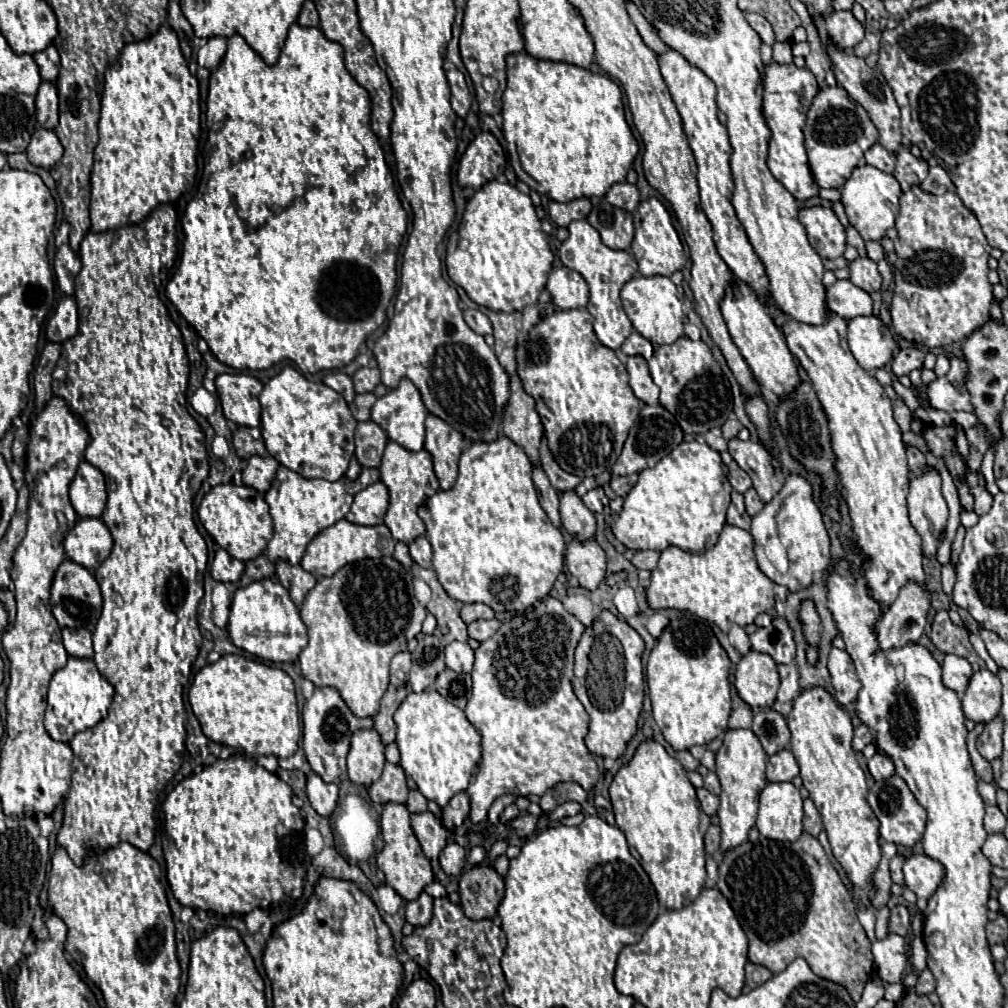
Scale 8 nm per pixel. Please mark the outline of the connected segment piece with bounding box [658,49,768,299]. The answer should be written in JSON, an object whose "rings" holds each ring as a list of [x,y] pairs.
{"rings":[[[668,49],[666,53],[658,55],[658,65],[660,65],[660,73],[668,85],[668,91],[676,103],[676,109],[682,117],[682,127],[684,133],[688,137],[690,149],[696,157],[696,165],[698,165],[698,187],[700,187],[700,199],[702,199],[702,211],[706,213],[708,221],[712,223],[714,229],[714,243],[716,249],[720,253],[720,257],[726,261],[726,265],[730,267],[730,271],[736,275],[736,279],[746,281],[760,299],[764,299],[768,295],[768,281],[762,269],[762,263],[758,261],[746,231],[742,229],[734,207],[730,203],[732,197],[732,173],[730,173],[730,143],[728,143],[728,133],[726,127],[718,121],[718,107],[716,107],[716,85],[710,81],[710,77],[706,77],[698,67],[690,65],[688,59],[678,53],[676,49]]]}

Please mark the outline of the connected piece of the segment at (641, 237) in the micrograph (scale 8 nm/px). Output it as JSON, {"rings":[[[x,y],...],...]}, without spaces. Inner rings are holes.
{"rings":[[[656,197],[640,202],[636,213],[633,214],[633,220],[635,232],[631,244],[632,255],[638,263],[638,271],[644,277],[652,277],[652,275],[670,277],[674,271],[680,271],[686,265],[684,247],[680,243],[680,237],[678,237],[674,226],[675,219]]]}

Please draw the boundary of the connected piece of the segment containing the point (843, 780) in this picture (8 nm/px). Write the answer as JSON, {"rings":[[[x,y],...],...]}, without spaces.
{"rings":[[[812,685],[794,699],[786,721],[788,729],[792,731],[790,751],[800,765],[802,783],[822,815],[832,853],[852,879],[862,905],[868,905],[868,897],[874,891],[870,885],[870,875],[880,861],[878,819],[866,801],[866,777],[850,745],[854,729],[852,719],[824,687]]]}

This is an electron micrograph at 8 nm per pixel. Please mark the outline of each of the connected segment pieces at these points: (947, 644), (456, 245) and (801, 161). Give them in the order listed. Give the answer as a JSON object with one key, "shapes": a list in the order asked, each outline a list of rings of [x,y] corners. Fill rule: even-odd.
{"shapes":[[[[948,611],[936,613],[932,631],[930,631],[930,639],[936,645],[936,649],[940,649],[942,653],[952,653],[952,655],[968,659],[970,665],[974,667],[974,671],[986,669],[986,663],[978,657],[978,653],[974,651],[974,647],[970,643],[968,629],[964,625],[954,625],[948,617]]],[[[488,181],[472,195],[472,199],[466,203],[466,213],[458,231],[450,237],[446,247],[446,271],[450,279],[460,285],[478,305],[504,313],[522,311],[526,305],[536,303],[540,291],[546,287],[552,261],[554,257],[548,247],[548,237],[540,229],[540,219],[532,207],[530,197],[518,191],[514,185],[500,181]]],[[[770,63],[764,69],[764,105],[762,105],[762,115],[766,119],[766,125],[772,131],[770,143],[768,143],[768,169],[772,175],[798,199],[806,201],[818,195],[820,187],[816,185],[810,167],[808,167],[808,157],[804,149],[804,121],[806,113],[812,105],[814,95],[818,93],[818,83],[812,71],[806,67],[796,67],[794,63],[780,65],[780,63]]]]}

